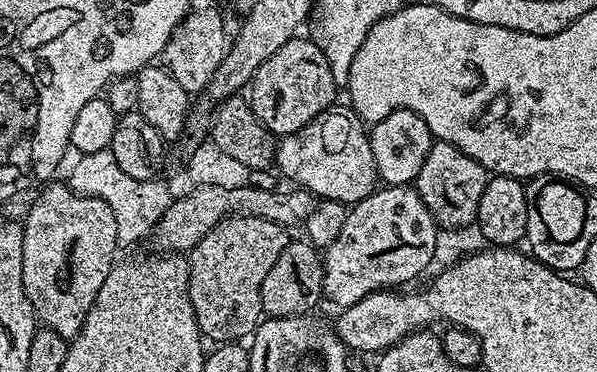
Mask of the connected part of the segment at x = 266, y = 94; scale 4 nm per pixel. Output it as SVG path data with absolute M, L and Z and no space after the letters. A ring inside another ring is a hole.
M296 35L285 47L277 47L261 67L251 76L249 104L253 115L272 135L295 133L305 127L321 111L336 104L337 86L333 71L325 55L315 46L314 41L303 35Z

